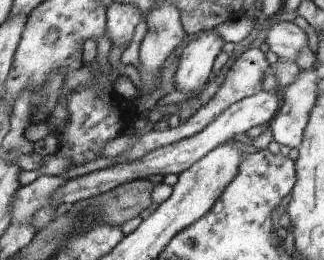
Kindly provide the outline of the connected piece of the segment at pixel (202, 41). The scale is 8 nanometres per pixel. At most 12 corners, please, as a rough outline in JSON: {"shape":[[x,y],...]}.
{"shape":[[197,32],[172,73],[177,90],[201,92],[225,40]]}

